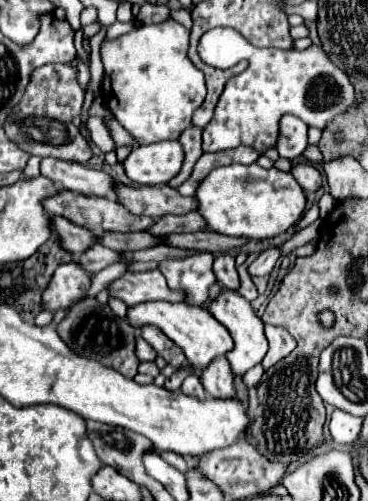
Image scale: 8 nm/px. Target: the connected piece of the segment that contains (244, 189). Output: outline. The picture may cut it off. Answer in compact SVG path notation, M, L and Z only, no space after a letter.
M231 164L223 168L215 168L199 186L197 186L197 212L205 218L207 226L217 230L251 230L251 232L219 232L219 234L231 234L231 236L245 236L253 240L267 240L283 234L287 228L291 228L305 210L305 192L295 182L295 178L289 172L281 172L275 166L265 170L257 164Z

